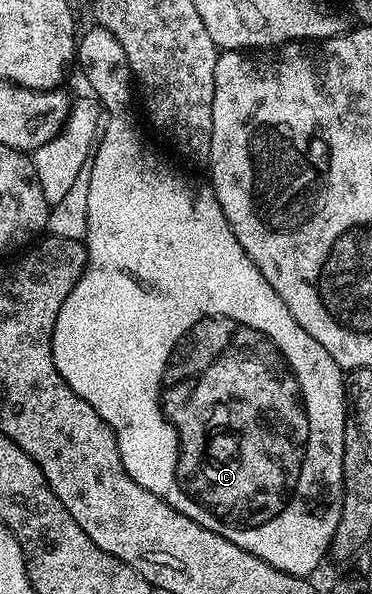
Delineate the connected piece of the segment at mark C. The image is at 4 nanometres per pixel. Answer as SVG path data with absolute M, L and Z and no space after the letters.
M99 23L93 24L93 29L88 29L85 33L83 30L79 34L74 61L77 66L80 64L81 75L93 89L89 90L110 114L110 123L99 134L91 154L93 170L90 171L90 191L87 196L88 266L84 268L74 291L66 295L66 303L62 303L58 311L52 336L54 367L58 367L62 379L66 379L74 395L86 399L86 403L90 403L90 407L94 407L94 411L98 411L100 418L112 428L118 443L120 461L141 487L161 497L182 515L194 519L194 523L230 539L230 543L270 563L270 567L278 567L278 571L286 571L295 577L311 578L311 573L319 567L320 560L329 556L334 531L342 515L345 374L340 365L330 359L326 347L322 347L318 339L302 331L294 315L290 315L286 303L282 303L274 287L266 283L262 271L258 271L246 251L242 251L242 243L238 243L211 184L188 182L186 174L171 169L158 154L148 150L143 135L136 130L135 115L128 110L128 104L132 101L134 78L118 39L114 39L114 35L110 35L110 31L103 29Z

